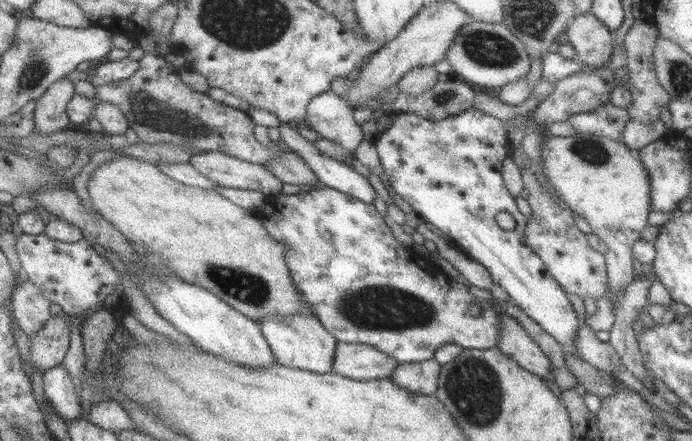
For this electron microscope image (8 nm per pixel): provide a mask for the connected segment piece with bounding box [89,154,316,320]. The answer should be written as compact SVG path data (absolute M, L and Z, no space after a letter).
M132 155L112 159L99 166L90 179L89 191L97 210L106 220L118 226L132 242L146 244L150 251L164 257L175 274L187 283L206 288L234 305L244 314L260 320L270 315L306 313L316 315L304 295L296 289L292 269L288 265L287 246L274 239L266 229L258 211L242 208L216 189L184 184L172 178L157 164Z

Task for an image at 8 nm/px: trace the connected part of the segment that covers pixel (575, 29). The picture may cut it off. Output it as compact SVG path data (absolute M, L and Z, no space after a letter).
M592 12L574 18L568 40L582 62L598 69L611 59L615 47L614 34Z

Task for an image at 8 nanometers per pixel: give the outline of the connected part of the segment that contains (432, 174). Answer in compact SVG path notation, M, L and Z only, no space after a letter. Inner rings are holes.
M476 107L462 114L455 114L444 120L430 120L422 115L401 112L393 119L393 125L376 138L379 153L385 166L385 173L397 194L400 194L426 223L438 226L453 243L471 255L477 262L484 264L500 285L528 316L537 321L548 334L554 336L566 353L575 354L575 334L581 326L578 316L569 302L569 296L563 286L552 277L544 265L544 258L528 245L528 225L530 220L518 208L518 200L512 196L504 182L504 160L513 152L507 122L486 114ZM500 212L511 213L516 221L515 230L506 230L500 226Z

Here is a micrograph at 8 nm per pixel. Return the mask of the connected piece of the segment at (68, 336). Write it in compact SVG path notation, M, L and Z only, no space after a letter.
M65 316L53 317L48 324L32 338L34 369L44 373L63 365L72 346L72 324Z

